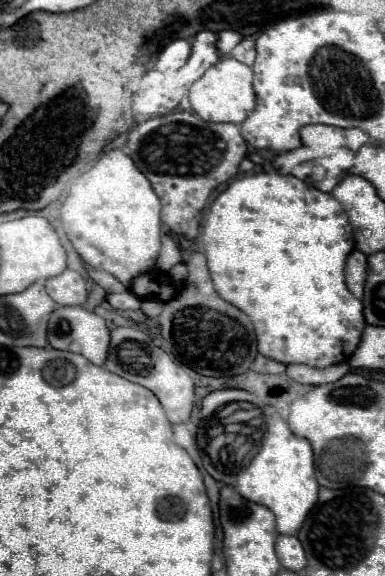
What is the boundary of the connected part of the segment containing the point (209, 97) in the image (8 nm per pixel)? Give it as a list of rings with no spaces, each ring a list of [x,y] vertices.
[[[222,57],[212,65],[198,81],[190,85],[190,105],[198,117],[216,123],[240,125],[254,111],[254,91],[252,91],[252,69],[232,57]]]

